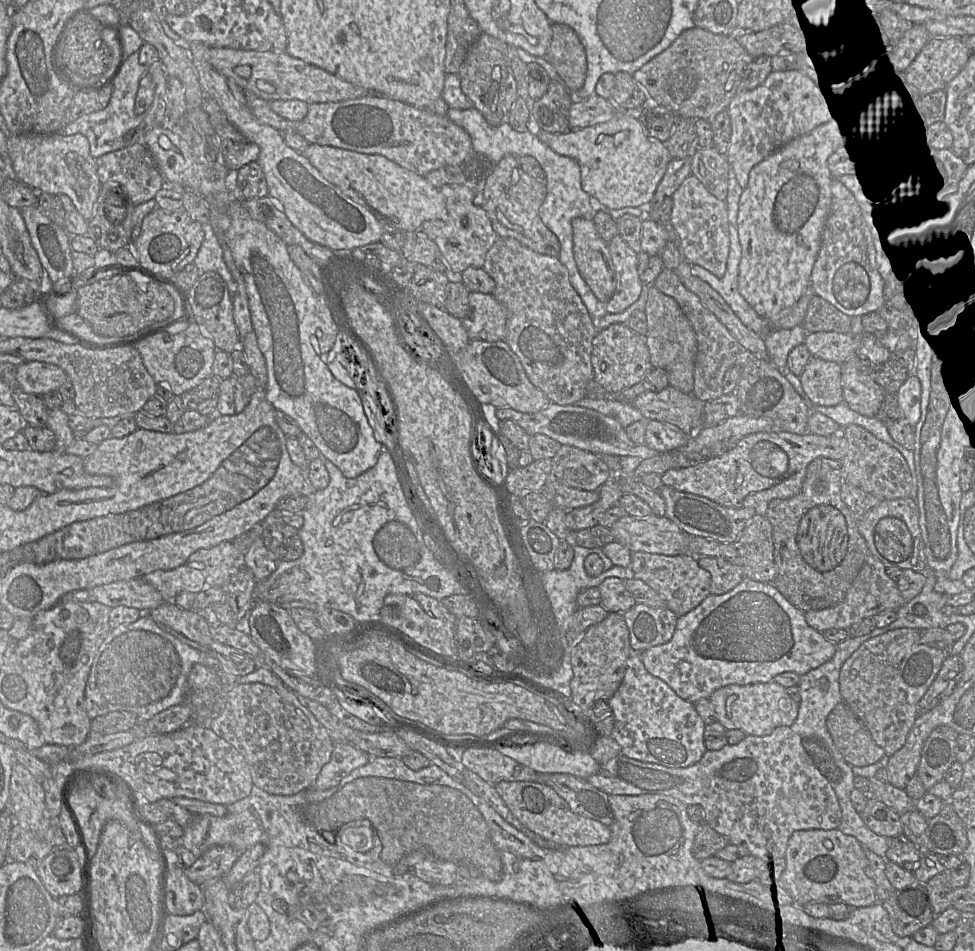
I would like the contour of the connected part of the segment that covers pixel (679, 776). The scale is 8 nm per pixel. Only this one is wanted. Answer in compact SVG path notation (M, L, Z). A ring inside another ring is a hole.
M780 726L775 728L770 734L765 736L746 735L739 743L735 745L726 744L719 750L708 750L702 758L695 764L683 768L671 768L659 764L642 762L631 759L622 754L610 759L605 764L600 764L600 770L587 778L587 781L594 787L602 790L608 795L642 795L642 794L660 794L672 796L686 805L700 805L704 810L704 823L707 823L712 829L725 836L730 844L744 845L750 855L757 857L763 863L770 863L779 858L785 857L785 852L789 838L797 830L808 829L836 829L841 824L842 810L830 781L820 772L803 746L803 739L794 732L790 726Z

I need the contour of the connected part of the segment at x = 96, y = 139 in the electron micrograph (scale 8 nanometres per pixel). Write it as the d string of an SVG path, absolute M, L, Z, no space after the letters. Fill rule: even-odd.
M139 51L132 53L126 58L120 72L112 81L113 93L106 108L79 117L67 124L59 133L65 136L84 135L89 141L90 153L94 159L123 148L125 135L141 123L141 117L135 114L135 98L140 79L147 72L148 68L139 62Z

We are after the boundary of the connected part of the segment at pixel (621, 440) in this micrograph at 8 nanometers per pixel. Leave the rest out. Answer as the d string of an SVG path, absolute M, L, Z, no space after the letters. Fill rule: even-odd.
M550 401L546 407L536 413L523 413L512 408L497 408L494 417L498 420L515 422L530 436L545 434L562 445L575 446L595 454L610 454L618 457L639 456L648 459L659 453L646 444L634 443L614 418L582 406L559 405Z

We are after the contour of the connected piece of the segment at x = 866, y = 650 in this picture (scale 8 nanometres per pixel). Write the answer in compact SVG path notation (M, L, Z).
M899 628L868 639L844 662L839 676L842 699L886 755L893 755L905 744L918 716L918 702L936 678L945 657L943 650L920 642L920 630Z

